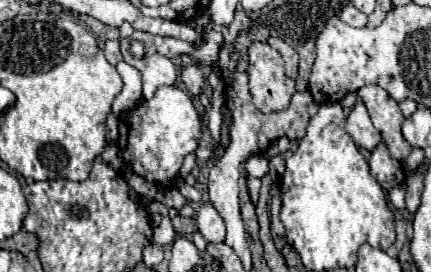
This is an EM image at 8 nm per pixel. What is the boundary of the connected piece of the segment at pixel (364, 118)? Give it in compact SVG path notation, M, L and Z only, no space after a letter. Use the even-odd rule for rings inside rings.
M357 100L357 104L353 106L353 110L349 112L345 130L349 132L349 136L353 138L353 142L355 142L359 148L367 150L367 152L371 152L373 148L377 148L377 144L381 142L381 134L379 134L379 130L371 124L369 114L367 114L367 108L363 106L361 100Z

